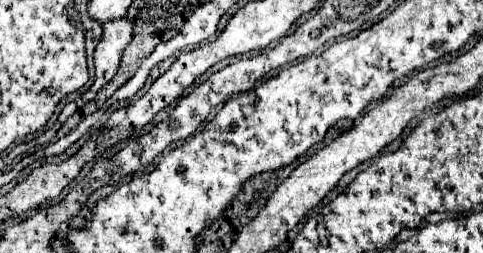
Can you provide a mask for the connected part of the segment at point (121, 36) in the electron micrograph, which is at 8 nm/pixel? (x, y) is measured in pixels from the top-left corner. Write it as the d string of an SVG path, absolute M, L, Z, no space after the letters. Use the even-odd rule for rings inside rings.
M119 19L119 21L109 21L103 25L103 37L95 49L95 81L89 87L87 93L83 93L81 97L77 97L73 103L67 103L59 115L59 125L71 115L75 113L79 107L83 107L87 101L91 101L99 89L103 89L111 77L115 75L117 67L119 67L119 59L123 49L127 47L131 37L131 23L127 19Z

